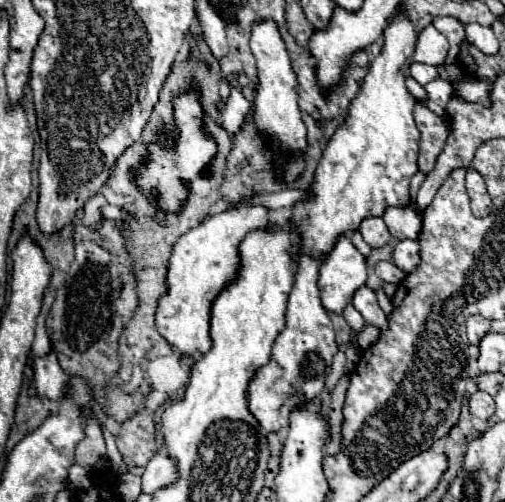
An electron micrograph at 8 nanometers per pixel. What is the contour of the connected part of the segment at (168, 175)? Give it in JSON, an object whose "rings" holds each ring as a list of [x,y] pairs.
{"rings":[[[196,85],[194,89],[180,93],[178,97],[172,99],[172,117],[174,117],[174,127],[178,131],[176,139],[170,137],[162,137],[160,141],[154,141],[146,147],[146,157],[144,161],[130,169],[130,177],[134,179],[136,187],[140,189],[140,193],[152,201],[158,203],[160,209],[168,211],[168,213],[176,213],[180,211],[180,207],[186,203],[190,189],[188,183],[192,183],[196,177],[204,175],[210,161],[216,157],[218,147],[216,141],[204,131],[202,123],[204,123],[204,109],[202,109],[202,91]]]}

